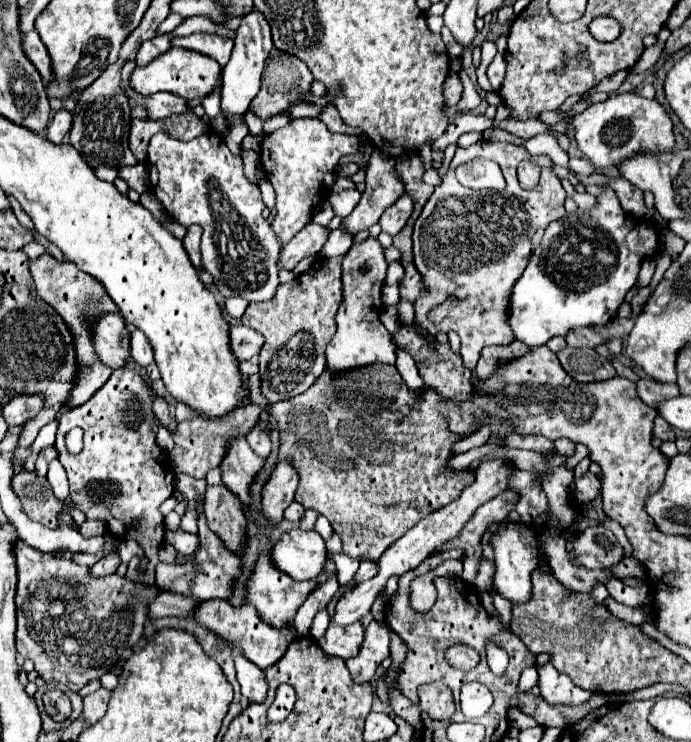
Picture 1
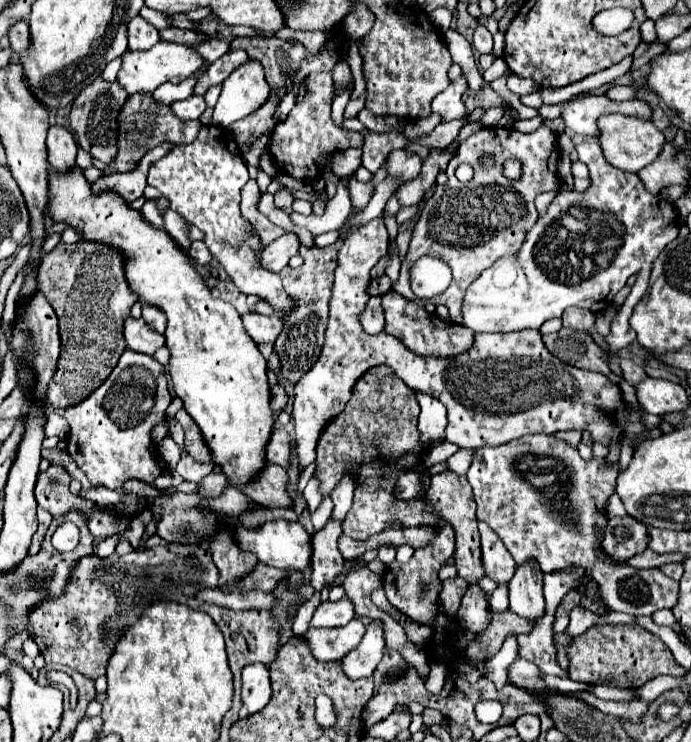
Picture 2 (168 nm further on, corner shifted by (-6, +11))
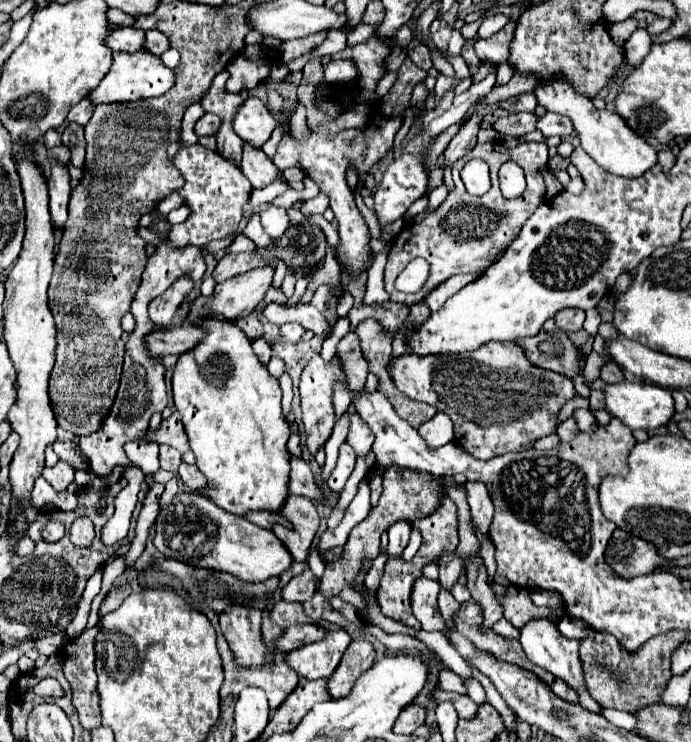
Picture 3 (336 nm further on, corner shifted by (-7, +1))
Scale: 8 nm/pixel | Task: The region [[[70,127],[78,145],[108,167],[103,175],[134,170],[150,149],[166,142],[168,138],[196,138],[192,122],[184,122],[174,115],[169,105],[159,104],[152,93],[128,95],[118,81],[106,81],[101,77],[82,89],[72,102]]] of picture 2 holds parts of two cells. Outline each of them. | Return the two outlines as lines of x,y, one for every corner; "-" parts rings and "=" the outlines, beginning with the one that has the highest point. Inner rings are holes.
99,77
82,89
72,102
69,120
78,145
84,152
89,152
96,160
100,160
104,164
110,165
115,156
118,156
119,112
128,98
128,92
118,81
115,79
114,81
106,81
=
136,93
129,95
126,104
123,104
119,112
119,133
118,133
118,156
103,170
103,175
110,175
114,172
130,172
134,170
150,149
156,148
166,142
168,138
190,138
190,142
196,138
196,130
192,122
184,122
174,115
169,105
159,104
153,99
152,93

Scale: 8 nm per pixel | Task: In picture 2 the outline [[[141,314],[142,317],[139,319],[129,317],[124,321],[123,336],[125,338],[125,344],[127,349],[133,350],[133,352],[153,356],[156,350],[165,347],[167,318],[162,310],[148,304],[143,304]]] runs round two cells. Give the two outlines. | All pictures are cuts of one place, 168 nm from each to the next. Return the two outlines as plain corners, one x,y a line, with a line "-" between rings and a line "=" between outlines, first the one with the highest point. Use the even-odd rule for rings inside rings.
143,304
142,306
142,318
146,321
146,324
150,329
158,332
158,334
165,335
165,328
167,325
167,318
162,310
=
132,317
127,318
123,324
123,336
127,349
133,350
133,352
153,356
156,350
165,347
165,335
158,334
158,332
150,329
142,317
139,319

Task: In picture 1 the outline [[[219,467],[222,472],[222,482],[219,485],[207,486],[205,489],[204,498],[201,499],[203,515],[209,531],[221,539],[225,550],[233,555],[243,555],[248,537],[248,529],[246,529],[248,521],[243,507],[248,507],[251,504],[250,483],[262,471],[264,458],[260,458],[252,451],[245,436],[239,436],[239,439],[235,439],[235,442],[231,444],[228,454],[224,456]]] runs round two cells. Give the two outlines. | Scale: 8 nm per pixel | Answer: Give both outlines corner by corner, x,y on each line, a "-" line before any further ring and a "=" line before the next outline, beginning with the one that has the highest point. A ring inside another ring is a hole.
239,436
219,467
222,472
221,484
240,499
241,506
248,507
251,504
250,483
262,471
264,458
252,451
245,436
=
219,484
207,486
201,503
209,531
221,539
225,550
233,555
243,555
248,537
248,521
240,499
225,485

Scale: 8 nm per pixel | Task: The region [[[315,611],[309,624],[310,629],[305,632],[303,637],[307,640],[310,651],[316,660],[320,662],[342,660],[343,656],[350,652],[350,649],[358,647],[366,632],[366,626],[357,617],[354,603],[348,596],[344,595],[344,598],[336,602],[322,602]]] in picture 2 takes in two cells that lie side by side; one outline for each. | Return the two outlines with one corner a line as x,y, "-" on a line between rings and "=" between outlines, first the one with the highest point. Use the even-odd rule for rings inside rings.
345,595
336,602
322,602
315,611
309,624
314,628
346,626
348,622
357,617
354,603
=
356,617
342,627
310,627
303,637
307,640
316,660
331,662
342,660
350,649
358,647
365,632
366,626
359,617

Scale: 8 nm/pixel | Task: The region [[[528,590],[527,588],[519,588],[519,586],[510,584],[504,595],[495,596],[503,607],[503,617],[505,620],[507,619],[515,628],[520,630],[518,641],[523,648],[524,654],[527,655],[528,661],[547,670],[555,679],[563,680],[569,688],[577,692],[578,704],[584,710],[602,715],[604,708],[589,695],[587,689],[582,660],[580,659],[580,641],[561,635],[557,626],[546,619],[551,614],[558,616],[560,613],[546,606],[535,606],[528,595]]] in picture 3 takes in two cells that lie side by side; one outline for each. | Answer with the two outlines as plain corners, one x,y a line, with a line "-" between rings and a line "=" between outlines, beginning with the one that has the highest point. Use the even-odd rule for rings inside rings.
519,586
507,587
504,595
495,596
503,607
503,617
520,630
531,619
545,618
551,614
560,615
558,611
551,610
546,606
535,606
529,597
529,589
=
545,618
531,619
520,629
520,637
518,639
524,654
527,655
528,661
532,664
544,668
555,679
561,679
569,688
578,694
578,704
584,710
589,710
595,714
602,715
604,709
596,700
589,695
586,680
584,678
584,670
582,660
580,659
580,641
566,638
561,635
557,626
552,624
550,620

